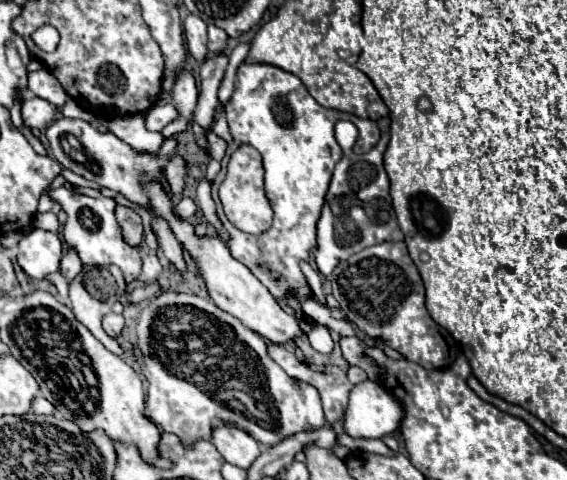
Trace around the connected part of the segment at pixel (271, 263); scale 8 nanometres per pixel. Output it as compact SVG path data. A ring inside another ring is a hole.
M246 61L238 67L236 89L224 109L234 143L226 149L222 171L216 175L212 185L212 197L218 207L218 217L232 237L228 243L230 253L244 263L274 297L288 301L288 305L300 311L298 303L308 299L312 291L298 267L298 261L310 259L310 249L316 245L316 221L324 205L324 195L328 191L334 165L342 159L342 149L334 139L334 125L342 119L342 113L316 103L296 75L268 63ZM240 145L254 145L264 161L266 195L274 209L274 223L260 235L236 229L226 219L218 199L218 187L226 177L228 159Z

